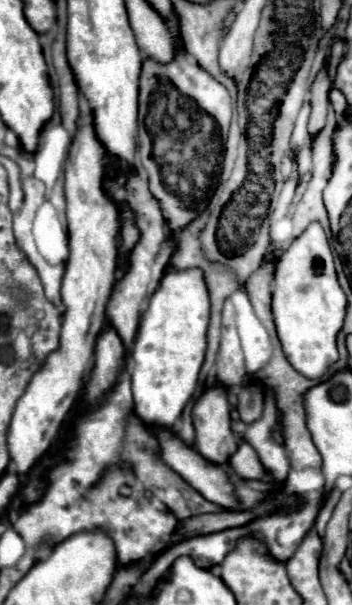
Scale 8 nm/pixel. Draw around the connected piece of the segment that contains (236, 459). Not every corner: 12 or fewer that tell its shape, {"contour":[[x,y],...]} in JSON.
{"contour":[[246,441],[230,457],[232,473],[264,479],[264,465]]}

